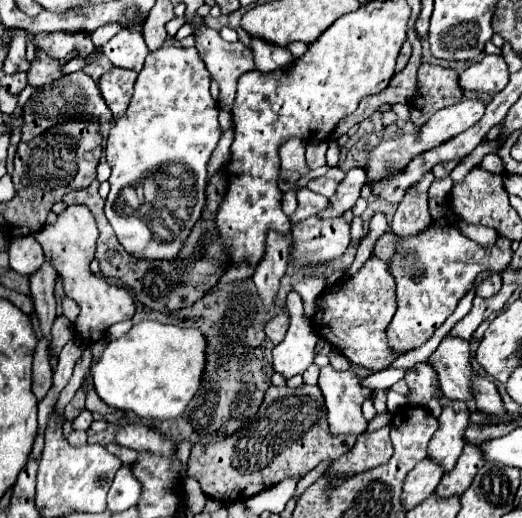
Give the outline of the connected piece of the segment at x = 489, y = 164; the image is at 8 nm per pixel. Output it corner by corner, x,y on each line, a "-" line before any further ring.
490,153
486,155
480,164
484,169
492,172
502,174
504,170
504,163
502,159
496,155
496,153

